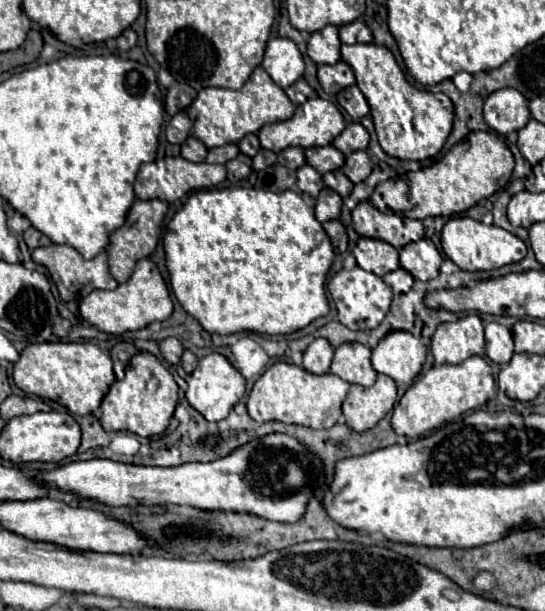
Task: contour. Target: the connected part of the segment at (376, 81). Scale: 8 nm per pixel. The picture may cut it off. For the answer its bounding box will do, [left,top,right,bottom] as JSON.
[342,44,454,160]

